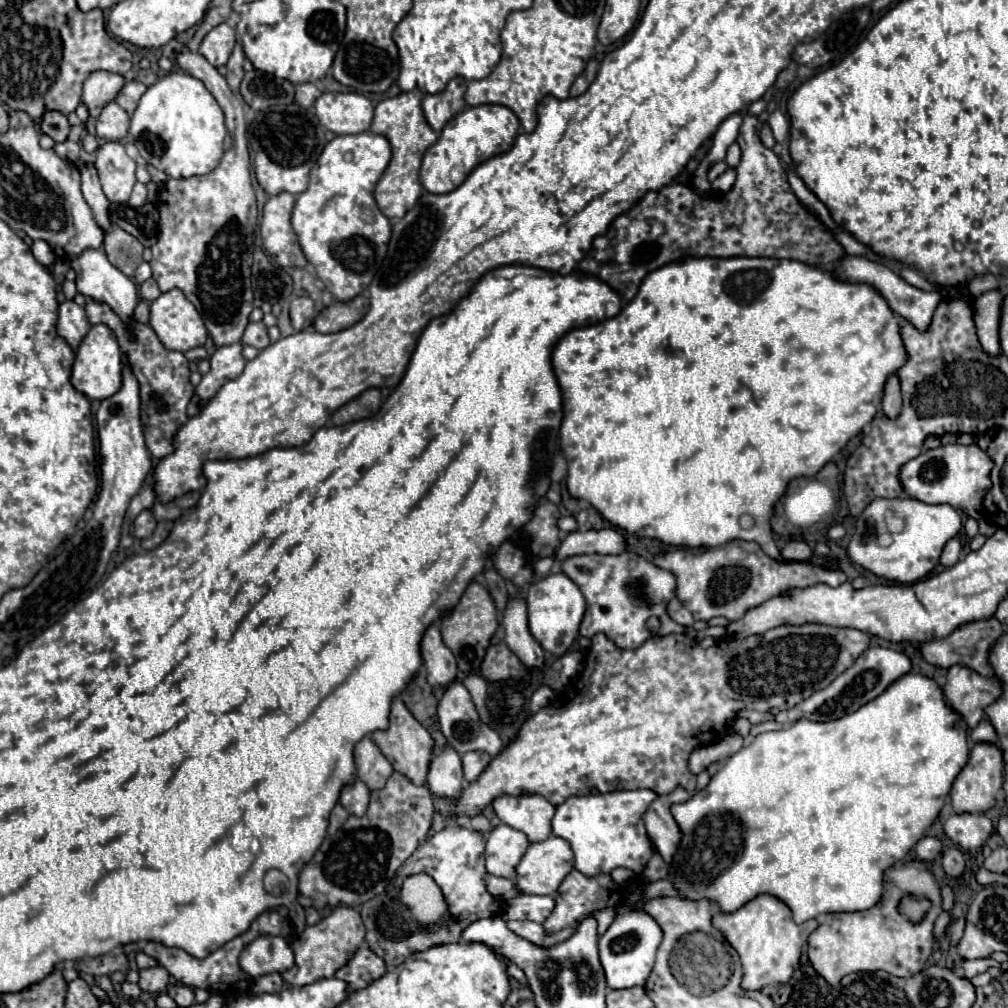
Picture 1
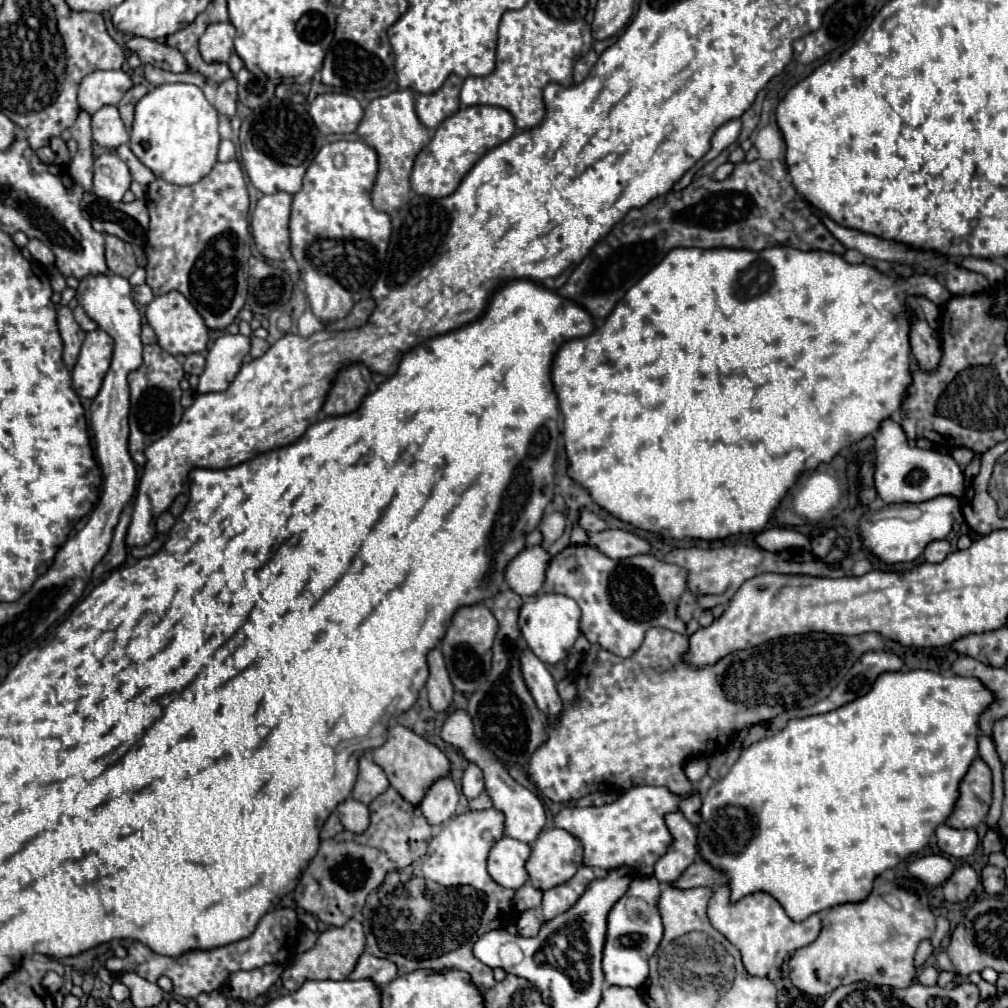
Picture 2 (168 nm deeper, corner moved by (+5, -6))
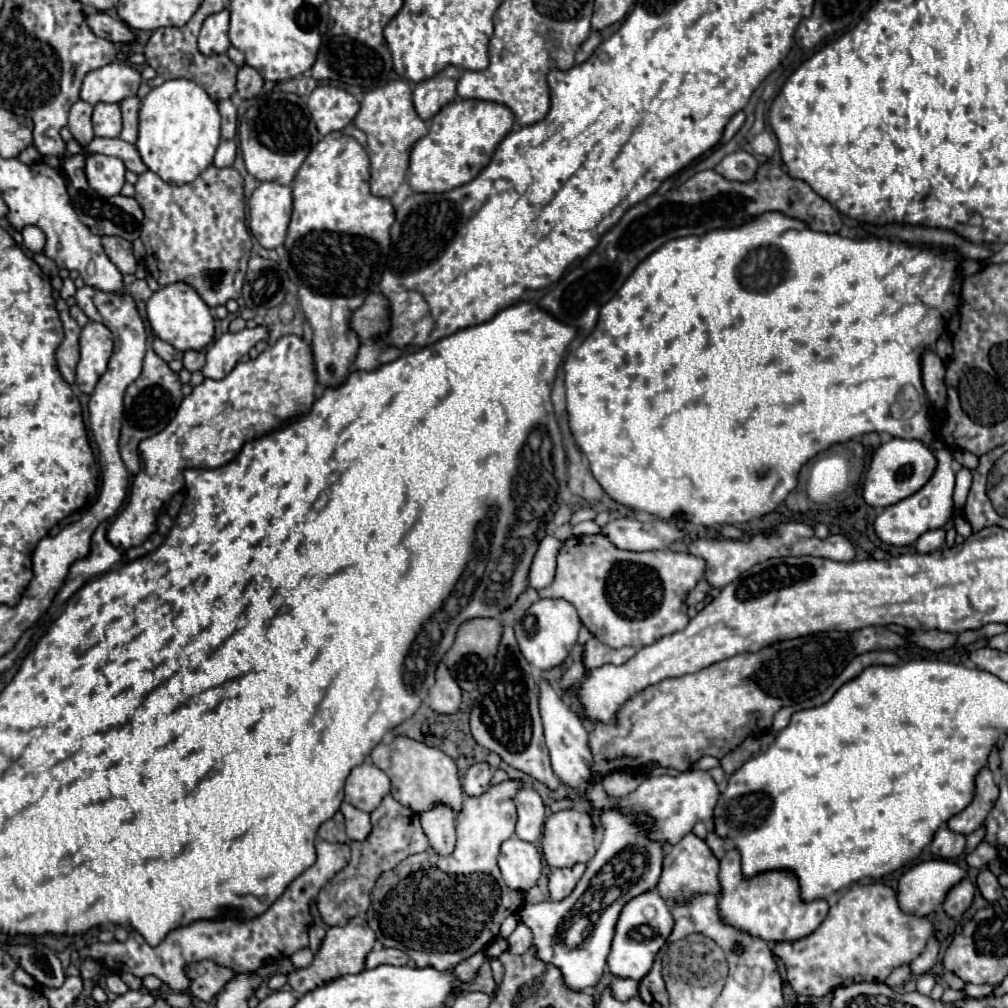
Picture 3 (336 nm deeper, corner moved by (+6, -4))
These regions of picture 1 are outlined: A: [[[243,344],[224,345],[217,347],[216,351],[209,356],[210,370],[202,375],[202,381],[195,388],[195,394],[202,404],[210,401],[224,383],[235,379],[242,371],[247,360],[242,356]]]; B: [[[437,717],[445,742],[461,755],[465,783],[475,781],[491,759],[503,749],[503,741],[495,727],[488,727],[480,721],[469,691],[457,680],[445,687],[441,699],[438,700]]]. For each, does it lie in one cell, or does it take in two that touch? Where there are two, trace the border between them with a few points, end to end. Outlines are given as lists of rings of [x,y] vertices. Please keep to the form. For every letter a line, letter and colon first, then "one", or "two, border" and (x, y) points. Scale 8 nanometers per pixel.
A: one
B: two, border (461, 755), (467, 750), (479, 749), (484, 750), (493, 757)

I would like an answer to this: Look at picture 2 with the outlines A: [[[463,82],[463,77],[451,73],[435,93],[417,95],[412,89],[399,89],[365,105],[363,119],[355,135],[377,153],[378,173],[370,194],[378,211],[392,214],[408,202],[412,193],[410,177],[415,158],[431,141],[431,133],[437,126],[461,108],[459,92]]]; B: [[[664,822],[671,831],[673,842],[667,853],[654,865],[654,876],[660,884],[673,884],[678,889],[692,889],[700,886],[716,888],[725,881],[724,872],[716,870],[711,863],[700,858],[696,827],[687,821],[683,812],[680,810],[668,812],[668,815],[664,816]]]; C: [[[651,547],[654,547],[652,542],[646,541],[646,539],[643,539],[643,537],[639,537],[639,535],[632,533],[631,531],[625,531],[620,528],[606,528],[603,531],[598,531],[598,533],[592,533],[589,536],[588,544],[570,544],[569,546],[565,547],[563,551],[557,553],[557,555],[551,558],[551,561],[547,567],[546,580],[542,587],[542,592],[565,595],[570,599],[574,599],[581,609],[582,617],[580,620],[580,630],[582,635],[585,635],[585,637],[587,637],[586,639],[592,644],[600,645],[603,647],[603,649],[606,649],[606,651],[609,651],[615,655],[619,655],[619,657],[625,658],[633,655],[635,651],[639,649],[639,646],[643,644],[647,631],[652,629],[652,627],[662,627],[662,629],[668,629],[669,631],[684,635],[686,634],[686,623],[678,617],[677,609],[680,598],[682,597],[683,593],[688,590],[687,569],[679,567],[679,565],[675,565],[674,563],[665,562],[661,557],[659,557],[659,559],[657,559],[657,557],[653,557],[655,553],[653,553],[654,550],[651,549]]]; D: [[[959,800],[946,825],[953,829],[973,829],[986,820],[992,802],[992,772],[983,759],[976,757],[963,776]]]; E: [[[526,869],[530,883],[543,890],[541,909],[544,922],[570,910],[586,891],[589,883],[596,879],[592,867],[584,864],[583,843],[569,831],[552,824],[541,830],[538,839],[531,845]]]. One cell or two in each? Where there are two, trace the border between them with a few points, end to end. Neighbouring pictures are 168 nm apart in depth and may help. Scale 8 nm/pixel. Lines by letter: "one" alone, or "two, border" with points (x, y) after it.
A: two, border (417, 95), (414, 101), (414, 110), (418, 119), (431, 132)
B: two, border (699, 858), (684, 871), (671, 883)
C: two, border (587, 544), (596, 546), (608, 556), (617, 559), (639, 553), (652, 553)
D: one
E: two, border (583, 863), (567, 880), (543, 892)

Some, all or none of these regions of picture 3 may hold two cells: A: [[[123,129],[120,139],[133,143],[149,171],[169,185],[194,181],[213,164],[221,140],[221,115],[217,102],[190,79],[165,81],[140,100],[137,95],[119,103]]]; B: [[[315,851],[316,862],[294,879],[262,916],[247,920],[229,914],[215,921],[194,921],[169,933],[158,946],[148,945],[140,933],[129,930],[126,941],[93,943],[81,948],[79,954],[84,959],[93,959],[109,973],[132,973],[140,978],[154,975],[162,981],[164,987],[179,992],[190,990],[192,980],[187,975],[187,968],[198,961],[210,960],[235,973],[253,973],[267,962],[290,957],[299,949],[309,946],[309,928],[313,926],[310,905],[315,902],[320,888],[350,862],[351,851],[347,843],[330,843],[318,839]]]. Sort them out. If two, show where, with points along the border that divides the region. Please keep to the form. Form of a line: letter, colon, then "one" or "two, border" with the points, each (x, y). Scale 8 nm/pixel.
A: two, border (141, 100), (138, 109), (138, 127), (135, 143)
B: one

